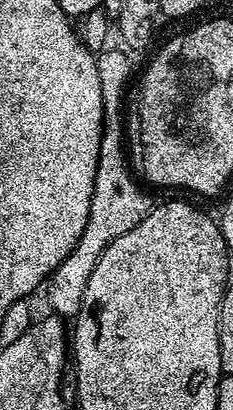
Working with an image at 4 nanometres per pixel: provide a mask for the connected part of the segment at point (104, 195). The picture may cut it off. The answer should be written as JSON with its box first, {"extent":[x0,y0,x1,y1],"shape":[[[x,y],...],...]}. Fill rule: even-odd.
{"extent":[46,125,150,317],"shape":[[[112,125],[105,126],[104,136],[100,142],[98,171],[94,177],[93,193],[90,197],[89,217],[86,227],[82,229],[82,237],[78,245],[62,261],[46,280],[48,287],[48,303],[53,312],[61,317],[74,317],[80,312],[82,297],[86,293],[86,281],[90,281],[90,273],[94,273],[94,265],[98,265],[98,257],[122,233],[130,233],[134,225],[141,223],[147,217],[150,202],[136,188],[132,175],[128,172],[128,163],[124,160],[124,143],[120,140],[120,131]]]}

